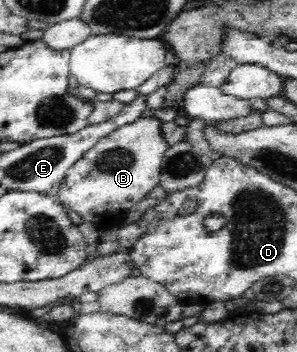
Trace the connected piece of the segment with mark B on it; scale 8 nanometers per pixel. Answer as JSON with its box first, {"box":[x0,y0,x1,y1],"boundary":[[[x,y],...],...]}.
{"box":[57,117,168,231],"boundary":[[[140,117],[135,122],[123,125],[100,138],[66,173],[57,194],[57,201],[63,208],[71,207],[83,220],[93,222],[101,231],[116,226],[121,218],[148,196],[160,181],[163,153],[168,147],[160,133],[160,122],[156,117]]]}

